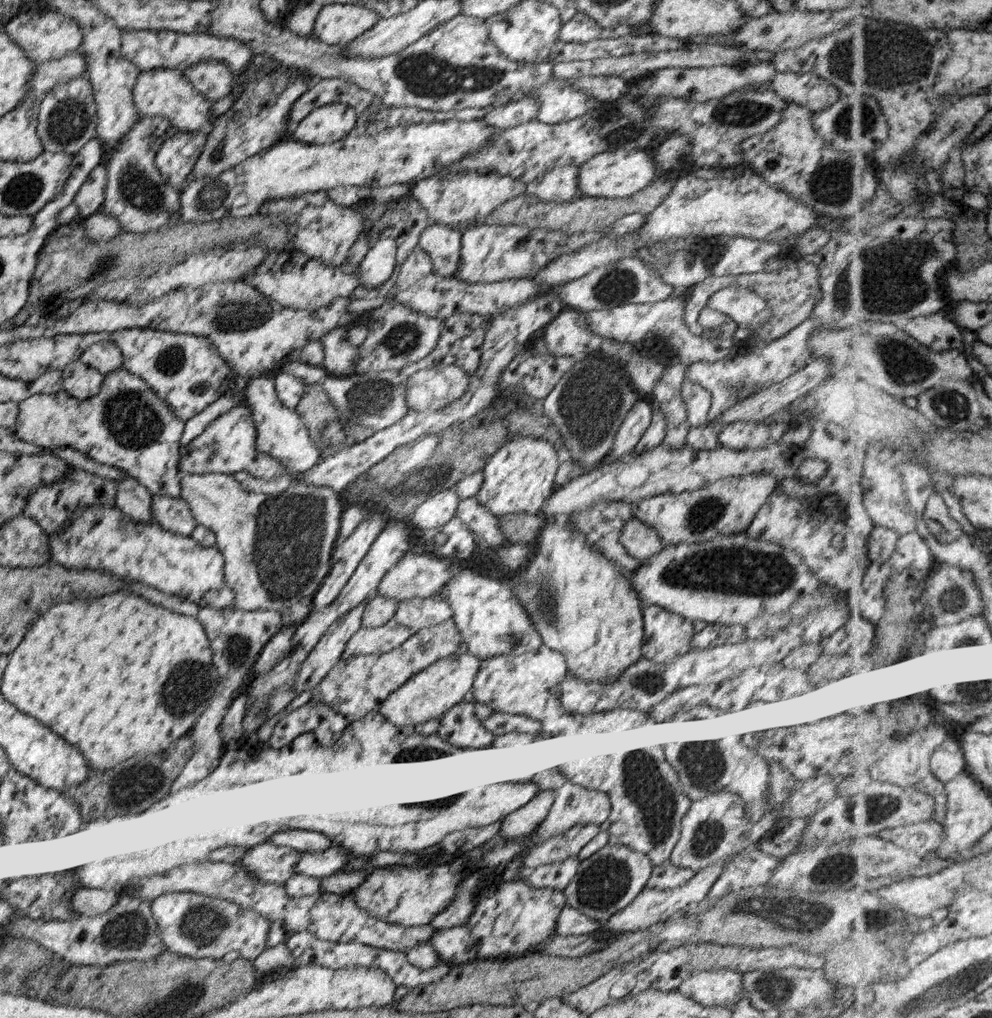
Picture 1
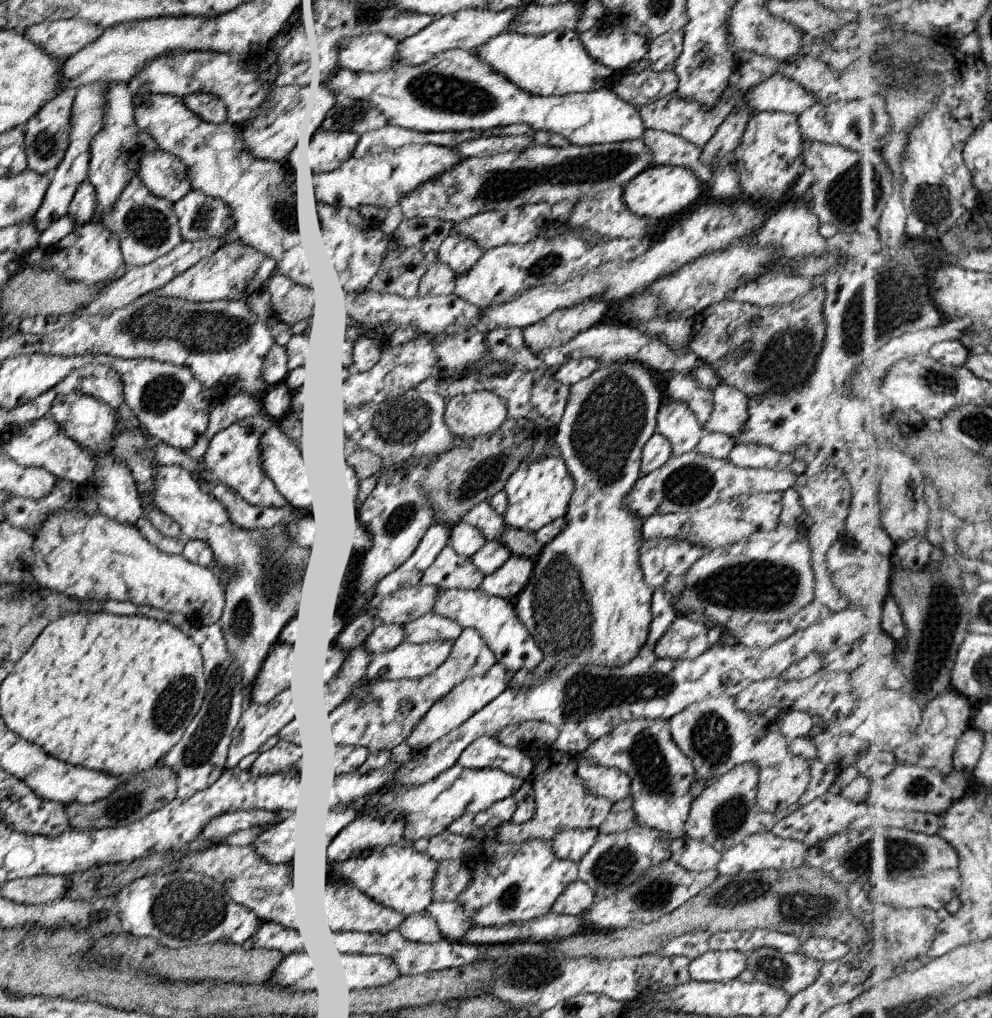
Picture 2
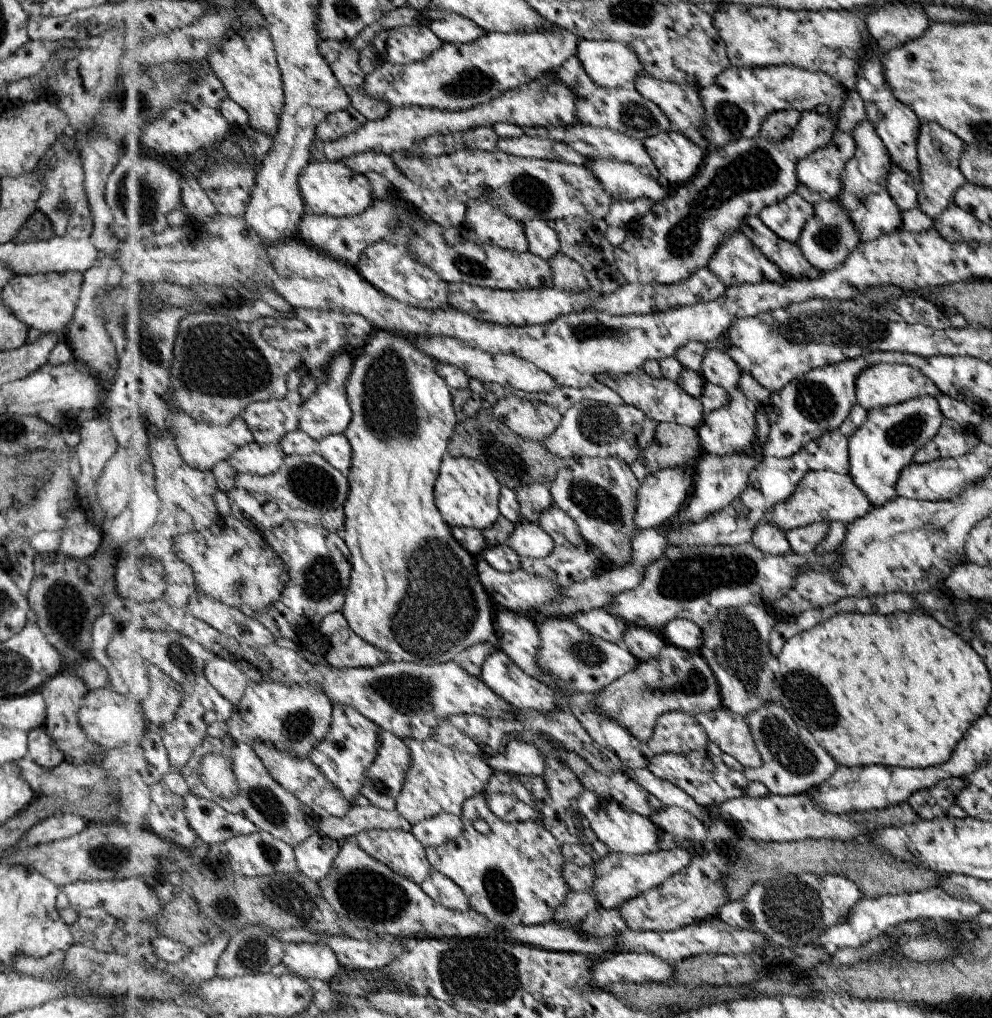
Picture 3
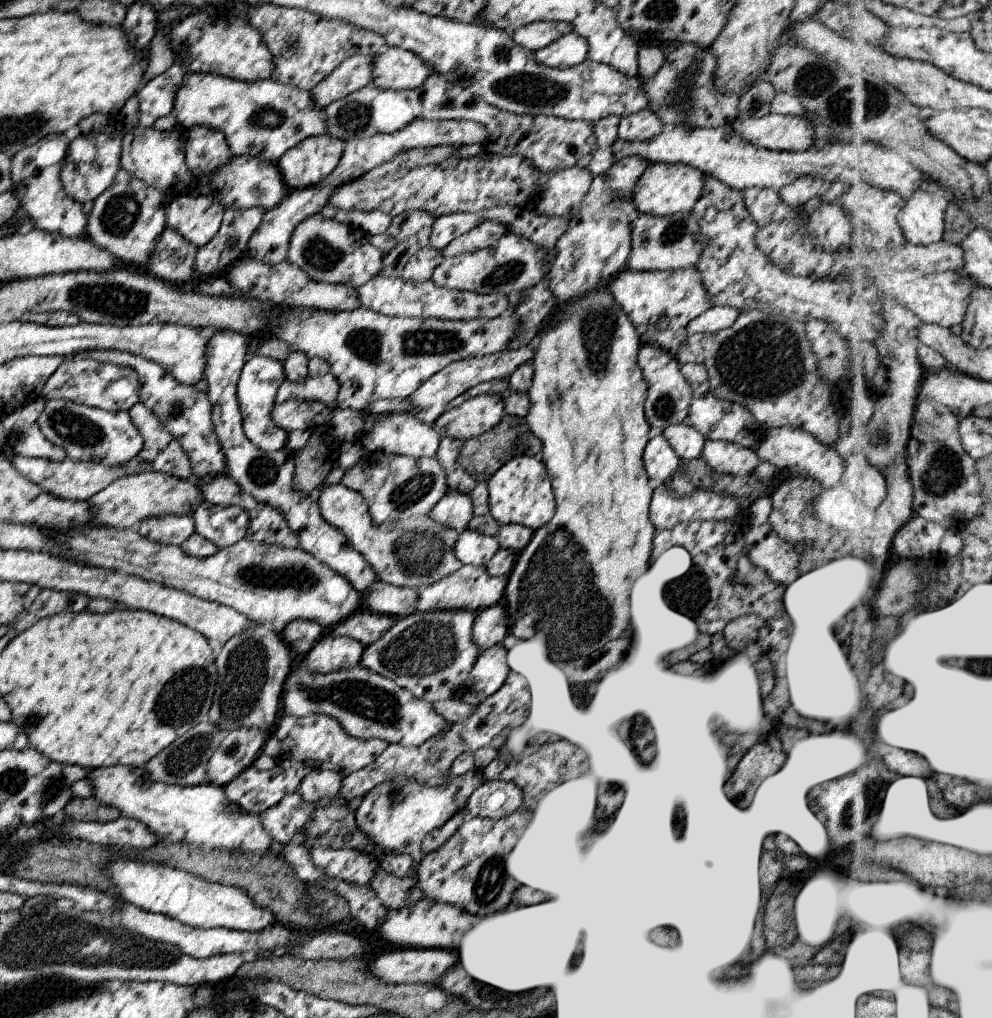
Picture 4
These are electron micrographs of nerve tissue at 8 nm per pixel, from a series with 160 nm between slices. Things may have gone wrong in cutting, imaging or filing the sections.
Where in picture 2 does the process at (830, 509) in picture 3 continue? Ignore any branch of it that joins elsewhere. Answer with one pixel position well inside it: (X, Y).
(266, 584)

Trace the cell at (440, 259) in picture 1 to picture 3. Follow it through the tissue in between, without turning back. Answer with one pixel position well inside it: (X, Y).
(542, 241)

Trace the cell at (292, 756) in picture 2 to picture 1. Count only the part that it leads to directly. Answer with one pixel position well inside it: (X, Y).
(328, 727)

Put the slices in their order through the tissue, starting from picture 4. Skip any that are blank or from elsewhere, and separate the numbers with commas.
4, 3, 2, 1

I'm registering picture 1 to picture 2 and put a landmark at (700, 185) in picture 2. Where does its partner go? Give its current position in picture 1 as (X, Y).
(679, 171)

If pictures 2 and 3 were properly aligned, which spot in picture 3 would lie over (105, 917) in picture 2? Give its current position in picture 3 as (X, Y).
(871, 917)

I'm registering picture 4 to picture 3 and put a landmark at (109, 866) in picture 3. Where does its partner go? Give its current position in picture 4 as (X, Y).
(882, 866)

